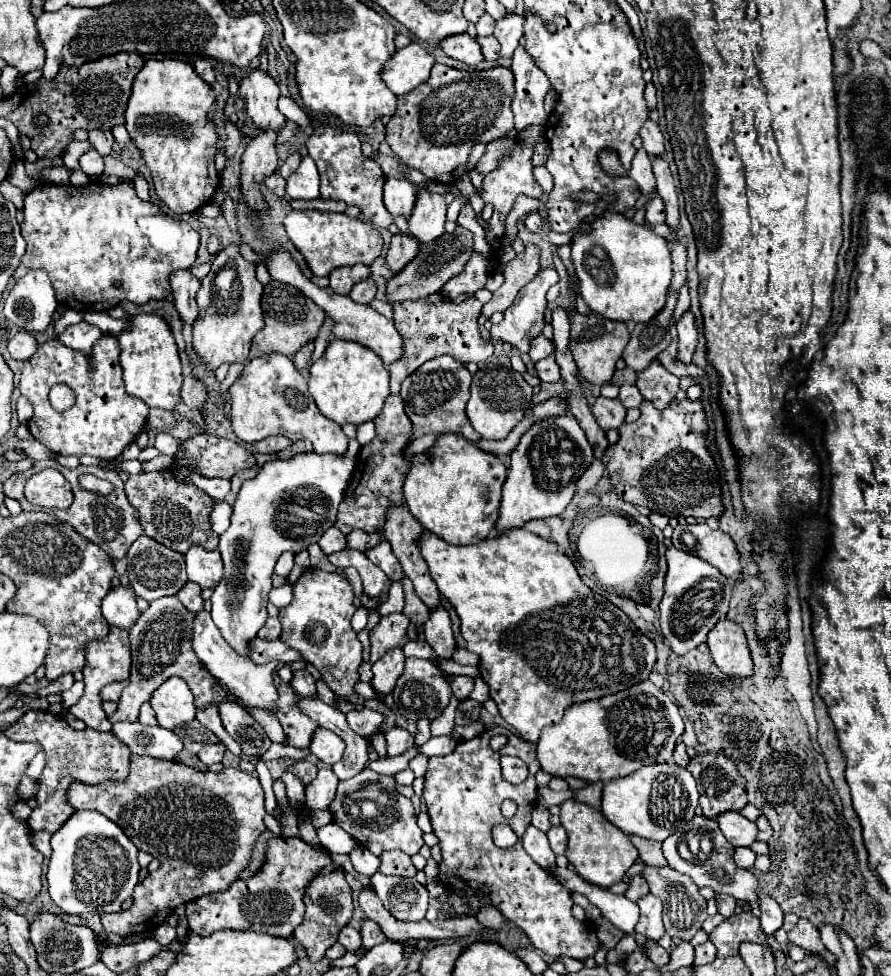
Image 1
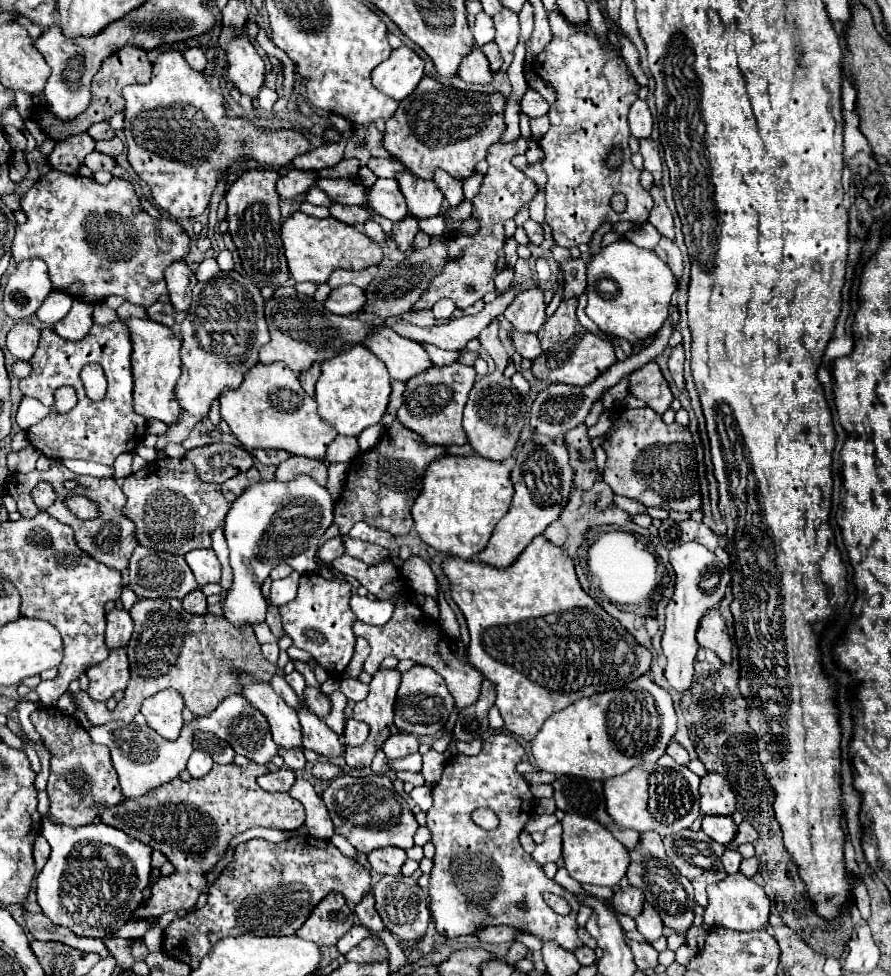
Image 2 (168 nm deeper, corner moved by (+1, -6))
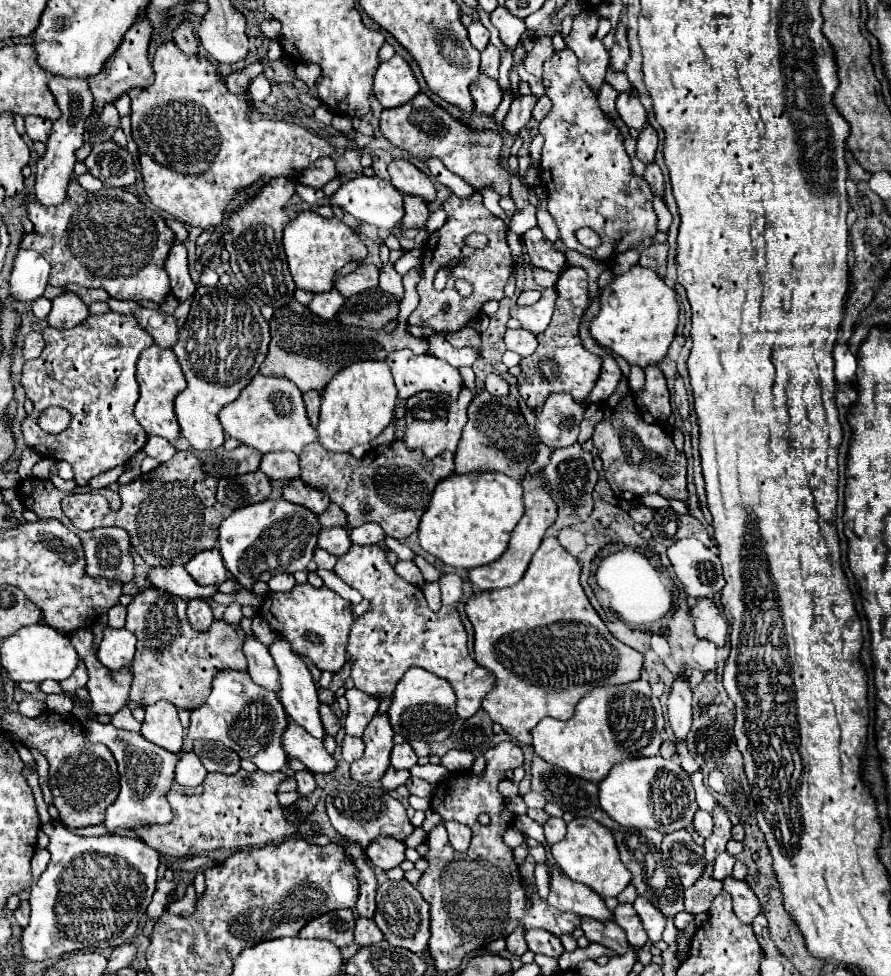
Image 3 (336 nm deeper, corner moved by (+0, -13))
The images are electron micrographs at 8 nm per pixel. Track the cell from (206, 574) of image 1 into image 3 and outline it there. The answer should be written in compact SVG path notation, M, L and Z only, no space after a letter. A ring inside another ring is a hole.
M217 548L205 550L197 556L193 556L185 564L185 570L201 586L215 586L215 584L221 584L227 580L227 568L223 566L223 560L221 560L221 554Z

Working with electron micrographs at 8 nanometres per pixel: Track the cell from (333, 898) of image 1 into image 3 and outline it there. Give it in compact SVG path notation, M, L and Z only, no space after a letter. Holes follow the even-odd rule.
M333 910L311 920L305 928L301 928L299 938L319 938L337 944L339 948L353 942L355 916L353 910Z

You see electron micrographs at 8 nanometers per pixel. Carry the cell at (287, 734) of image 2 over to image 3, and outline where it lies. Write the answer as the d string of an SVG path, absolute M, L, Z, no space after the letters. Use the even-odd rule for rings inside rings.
M289 720L289 728L285 728L283 736L283 750L287 758L297 758L301 760L311 772L333 772L337 762L333 760L331 754L323 748L323 742L309 736L305 728L301 728L297 722Z

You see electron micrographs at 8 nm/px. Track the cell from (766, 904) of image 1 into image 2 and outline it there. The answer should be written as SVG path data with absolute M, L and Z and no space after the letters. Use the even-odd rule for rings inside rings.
M742 873L726 875L726 879L708 887L708 905L704 909L704 923L708 927L728 927L734 931L764 929L764 925L768 923L768 913L770 899L766 897L764 889Z

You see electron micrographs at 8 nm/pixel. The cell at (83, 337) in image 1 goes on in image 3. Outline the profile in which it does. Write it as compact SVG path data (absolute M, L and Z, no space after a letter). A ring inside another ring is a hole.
M73 292L53 298L53 310L47 318L51 328L75 328L89 316L87 306Z

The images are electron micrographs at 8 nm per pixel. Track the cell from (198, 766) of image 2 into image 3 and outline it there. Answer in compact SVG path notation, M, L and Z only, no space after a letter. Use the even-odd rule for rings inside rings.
M185 754L177 764L175 782L183 784L183 786L199 786L199 784L203 784L205 776L207 776L207 772L205 772L205 766L201 764L201 760L195 754Z

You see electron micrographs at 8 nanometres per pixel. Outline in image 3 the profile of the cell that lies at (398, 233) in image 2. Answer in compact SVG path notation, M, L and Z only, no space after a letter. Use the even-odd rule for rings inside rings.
M405 196L405 216L403 216L403 220L401 220L403 228L405 228L405 230L425 228L427 218L429 218L427 204L425 204L421 198Z

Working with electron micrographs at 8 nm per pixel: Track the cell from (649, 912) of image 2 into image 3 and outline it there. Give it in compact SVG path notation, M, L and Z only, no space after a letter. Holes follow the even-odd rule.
M637 898L633 902L633 906L635 906L635 910L637 910L645 930L647 930L649 940L653 944L657 944L661 940L663 930L665 930L665 916L661 912L657 912L657 908L649 900L645 900L645 898Z

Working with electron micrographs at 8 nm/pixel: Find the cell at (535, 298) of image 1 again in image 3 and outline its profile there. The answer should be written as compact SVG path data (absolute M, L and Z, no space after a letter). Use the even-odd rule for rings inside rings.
M547 288L543 290L543 296L537 304L533 306L513 306L509 316L521 322L521 328L539 334L549 326L549 320L553 316L553 308L555 308L555 298L557 292L555 288Z

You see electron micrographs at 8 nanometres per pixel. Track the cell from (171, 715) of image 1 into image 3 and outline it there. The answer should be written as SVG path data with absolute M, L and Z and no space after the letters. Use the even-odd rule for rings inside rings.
M159 700L145 708L145 720L141 724L145 740L169 750L179 752L183 742L183 726L177 716L177 708L169 700Z

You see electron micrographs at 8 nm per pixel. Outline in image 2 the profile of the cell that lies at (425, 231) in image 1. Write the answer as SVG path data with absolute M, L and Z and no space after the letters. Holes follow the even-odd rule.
M410 171L396 173L396 181L400 185L400 191L406 197L408 213L412 213L416 219L434 217L440 213L442 205L442 191L436 187L432 179L420 179Z

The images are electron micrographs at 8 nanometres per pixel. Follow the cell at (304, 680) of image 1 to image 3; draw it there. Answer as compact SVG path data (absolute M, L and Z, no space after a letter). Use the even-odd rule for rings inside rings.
M321 704L319 706L319 712L321 712L321 720L323 720L323 726L325 726L325 732L329 736L335 736L339 732L339 728L341 728L339 718L335 716L335 712L327 704Z

